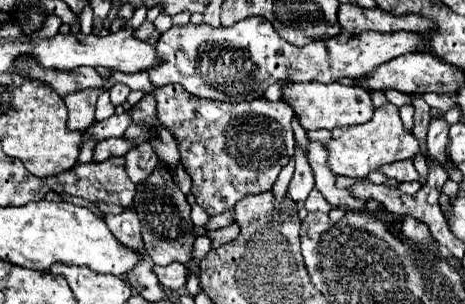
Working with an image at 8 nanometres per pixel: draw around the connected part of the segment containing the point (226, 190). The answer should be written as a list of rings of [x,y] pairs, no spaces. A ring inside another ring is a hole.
[[[18,61],[18,71],[26,77],[38,77],[52,85],[62,97],[80,89],[112,89],[116,83],[124,83],[130,89],[142,89],[156,99],[158,119],[178,141],[180,161],[186,173],[192,177],[192,195],[196,203],[208,213],[218,215],[236,205],[242,197],[258,195],[272,189],[280,169],[294,155],[294,111],[286,101],[268,101],[264,97],[246,103],[222,103],[202,99],[186,93],[180,85],[154,87],[148,73],[118,73],[112,71],[108,79],[100,77],[96,69],[74,69],[70,73],[42,73],[34,69],[34,61]]]

